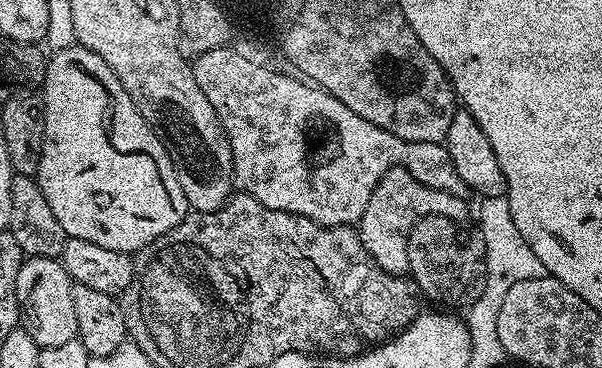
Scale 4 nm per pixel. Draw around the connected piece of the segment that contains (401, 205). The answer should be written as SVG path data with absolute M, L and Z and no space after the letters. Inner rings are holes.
M392 167L381 178L379 185L375 185L375 193L371 193L371 201L367 201L367 209L363 209L363 217L355 230L367 253L371 253L371 257L384 271L392 275L405 275L409 269L407 241L413 226L428 215L447 217L453 223L464 224L464 219L471 215L469 205L466 200L451 193L443 193L415 181L405 167Z

